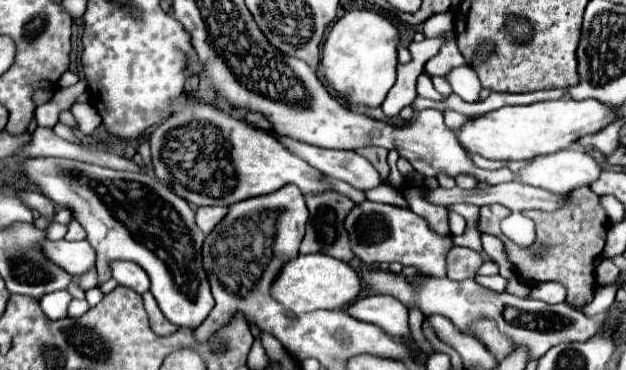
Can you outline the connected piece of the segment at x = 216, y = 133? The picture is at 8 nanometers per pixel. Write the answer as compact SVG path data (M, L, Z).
M197 77L187 81L181 109L165 119L149 137L155 177L167 183L181 199L195 207L233 205L249 197L277 191L287 183L295 183L303 195L331 189L319 171L301 157L289 153L267 131L231 117L227 109L195 99L197 85Z

